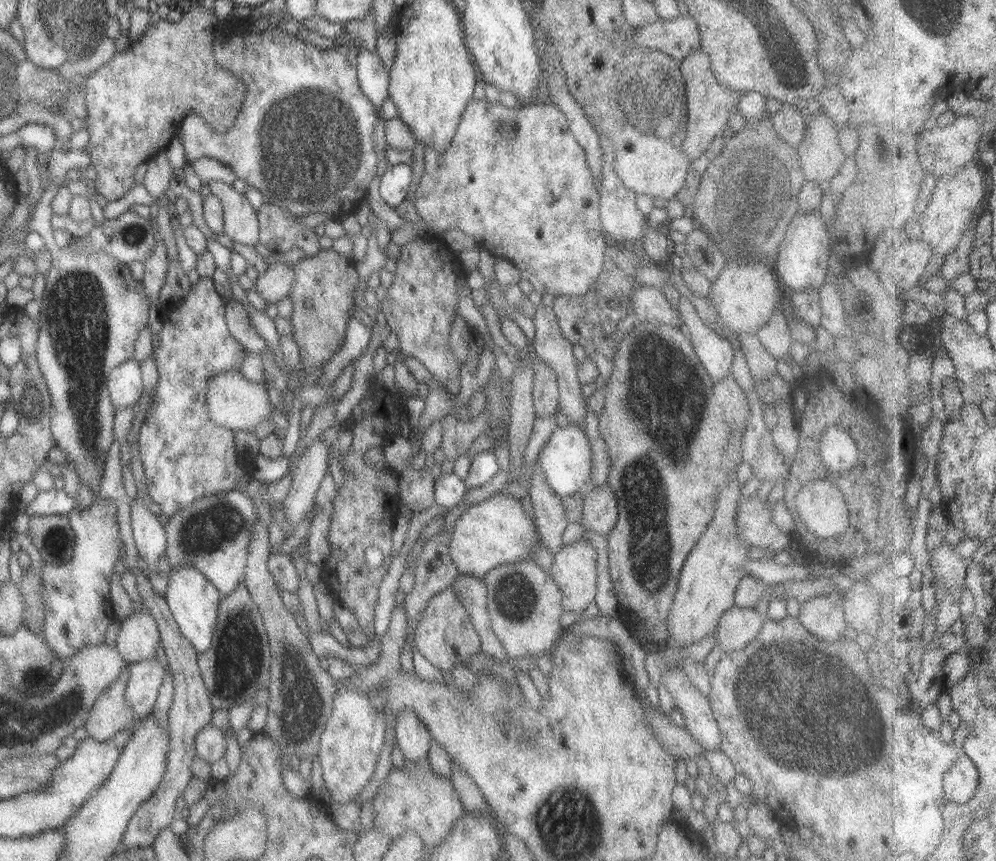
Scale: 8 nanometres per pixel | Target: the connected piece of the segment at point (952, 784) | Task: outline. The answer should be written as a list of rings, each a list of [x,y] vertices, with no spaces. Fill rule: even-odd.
[[[962,752],[959,761],[945,776],[947,796],[957,804],[969,803],[980,784],[979,768]]]

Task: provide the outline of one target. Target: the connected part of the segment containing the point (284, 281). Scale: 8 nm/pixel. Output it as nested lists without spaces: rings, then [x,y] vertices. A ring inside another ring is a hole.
[[[276,261],[274,264],[270,262],[267,270],[265,270],[263,274],[259,274],[253,289],[256,290],[257,295],[265,301],[264,303],[266,305],[277,304],[282,299],[288,297],[291,284],[293,284],[291,265],[286,265],[285,263],[281,264],[281,262]]]

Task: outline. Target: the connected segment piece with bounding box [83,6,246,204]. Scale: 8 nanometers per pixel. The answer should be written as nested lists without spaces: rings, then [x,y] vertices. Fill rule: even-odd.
[[[191,6],[191,10],[187,10],[177,22],[168,22],[165,19],[161,19],[153,25],[149,24],[145,32],[137,40],[130,42],[129,46],[124,51],[115,52],[109,62],[106,62],[103,66],[90,72],[85,79],[83,92],[85,93],[84,105],[87,116],[83,126],[88,132],[88,143],[84,146],[83,151],[89,155],[89,168],[95,170],[96,176],[93,184],[97,195],[101,195],[106,200],[105,204],[122,197],[128,191],[128,188],[133,186],[134,180],[132,180],[132,172],[137,166],[146,163],[154,155],[165,150],[172,137],[175,136],[178,130],[178,124],[181,122],[182,118],[185,118],[189,114],[195,114],[203,119],[214,133],[221,134],[233,124],[239,112],[246,93],[246,86],[243,84],[243,81],[240,81],[240,78],[233,76],[233,74],[227,72],[227,69],[221,68],[215,62],[212,42],[213,24],[216,23],[216,17],[212,11],[207,12],[205,8],[201,7],[202,6]]]

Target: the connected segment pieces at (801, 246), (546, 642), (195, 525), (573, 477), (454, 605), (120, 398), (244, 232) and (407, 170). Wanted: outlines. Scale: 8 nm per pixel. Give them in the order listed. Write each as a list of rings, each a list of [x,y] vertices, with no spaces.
[[[803,214],[799,218],[793,218],[791,224],[787,226],[785,238],[779,246],[777,258],[775,258],[775,274],[779,282],[789,288],[789,290],[803,290],[803,288],[817,289],[817,286],[823,282],[825,276],[825,266],[827,266],[827,232],[825,226],[821,224],[817,214]]]
[[[531,559],[498,564],[482,576],[486,588],[486,607],[491,630],[505,654],[516,657],[540,656],[549,653],[563,627],[558,618],[562,613],[562,594],[548,572]]]
[[[237,490],[219,492],[180,508],[164,524],[166,557],[169,568],[192,566],[220,594],[227,596],[238,585],[246,563],[252,522],[257,516],[251,500]]]
[[[560,423],[542,445],[536,458],[545,484],[559,497],[569,497],[585,490],[590,480],[590,446],[583,428]]]
[[[451,586],[444,588],[428,600],[414,628],[411,642],[413,649],[426,658],[433,668],[437,668],[443,674],[450,672],[454,666],[464,664],[470,656],[480,652],[480,640],[477,633],[462,604],[459,604],[459,600],[454,596]]]
[[[133,358],[123,361],[109,371],[106,391],[113,410],[133,406],[142,394],[140,363]]]
[[[209,182],[210,194],[219,199],[223,214],[221,239],[229,245],[241,244],[253,247],[258,243],[256,210],[229,184]]]
[[[399,163],[389,165],[380,176],[378,192],[381,200],[391,209],[403,202],[409,182],[411,180],[411,167]]]

